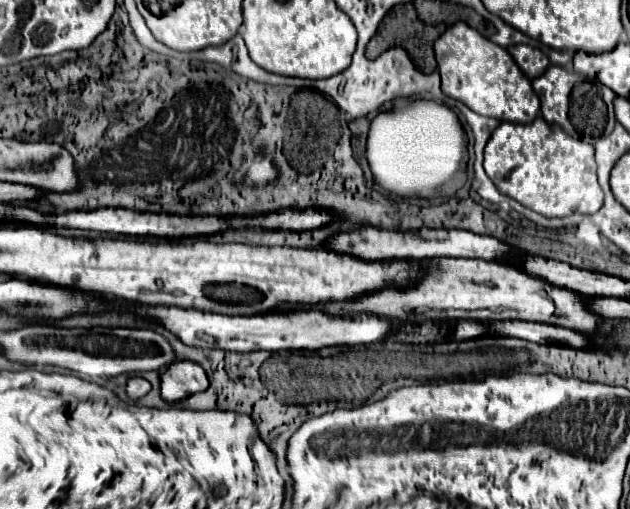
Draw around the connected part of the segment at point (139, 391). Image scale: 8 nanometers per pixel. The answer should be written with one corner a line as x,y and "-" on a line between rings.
133,376
133,378
129,378
129,382
127,382
127,396
129,396
131,400
143,398
149,390
151,390
151,384
149,384
145,378
141,378
141,376

